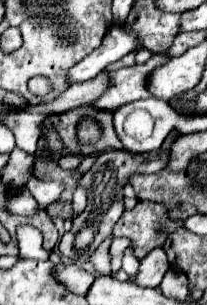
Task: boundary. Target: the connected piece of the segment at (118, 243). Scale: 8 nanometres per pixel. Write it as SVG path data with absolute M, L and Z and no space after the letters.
M115 237L110 246L111 255L111 271L118 271L121 269L122 257L124 256L124 251L129 247L130 240L127 238L117 238Z

